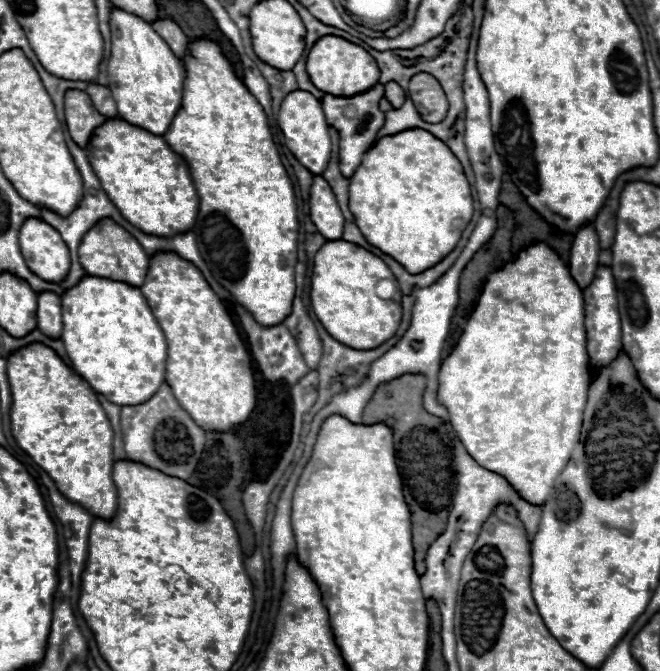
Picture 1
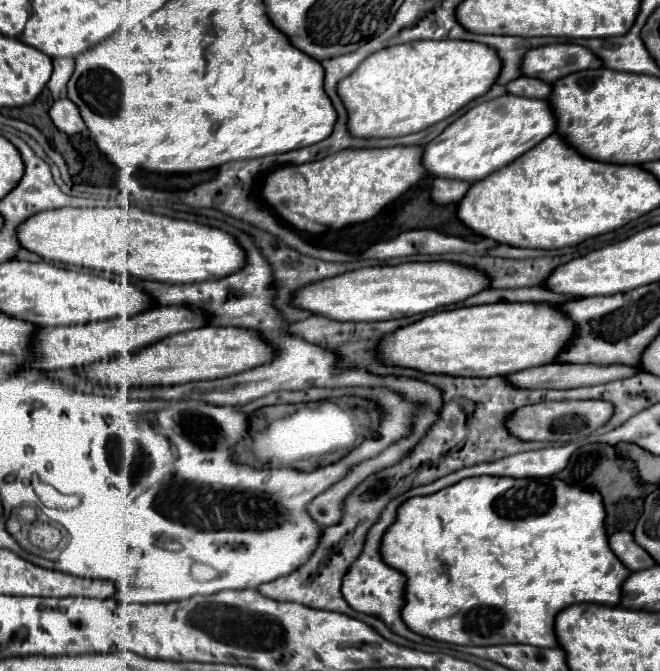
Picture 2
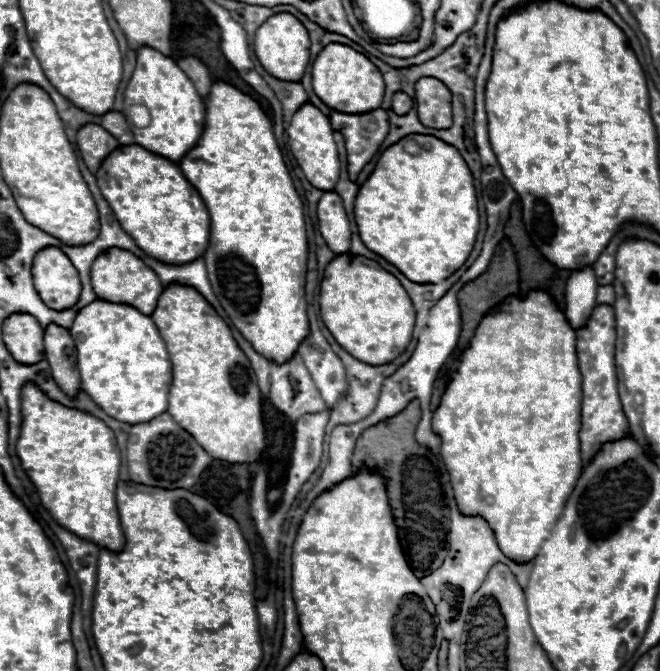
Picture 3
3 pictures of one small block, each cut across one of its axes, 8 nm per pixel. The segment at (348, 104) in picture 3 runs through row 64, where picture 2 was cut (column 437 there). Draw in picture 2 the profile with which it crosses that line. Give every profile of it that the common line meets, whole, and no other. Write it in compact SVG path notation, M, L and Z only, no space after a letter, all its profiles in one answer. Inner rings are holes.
M498 302L424 316L386 334L376 350L378 360L386 366L412 368L426 374L490 378L554 362L558 352L570 342L570 336L570 320L552 304Z

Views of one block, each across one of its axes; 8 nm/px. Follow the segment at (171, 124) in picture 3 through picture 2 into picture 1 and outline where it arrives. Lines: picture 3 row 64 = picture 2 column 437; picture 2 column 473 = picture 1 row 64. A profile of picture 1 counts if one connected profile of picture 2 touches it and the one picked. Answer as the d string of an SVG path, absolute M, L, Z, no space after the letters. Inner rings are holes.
M112 8L110 30L112 54L108 60L108 80L120 118L138 128L144 128L150 134L164 136L182 106L182 90L186 78L184 64L152 30L152 26L134 14Z

